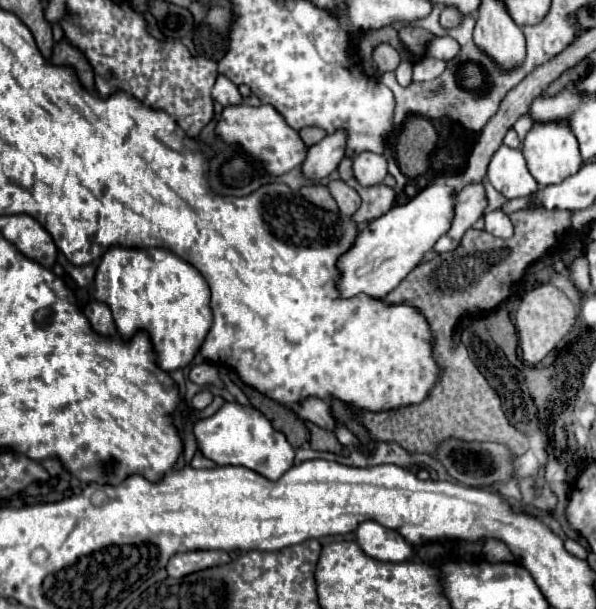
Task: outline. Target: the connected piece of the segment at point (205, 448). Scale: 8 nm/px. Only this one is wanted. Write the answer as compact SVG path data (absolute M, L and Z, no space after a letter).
M224 403L212 417L206 417L194 425L198 449L204 457L218 465L242 465L268 479L280 479L294 465L294 447L286 435L276 431L272 423L252 405Z

